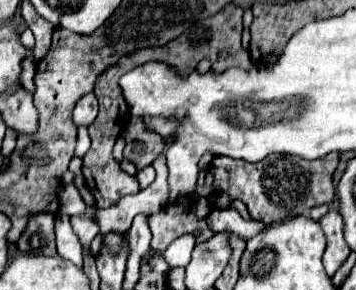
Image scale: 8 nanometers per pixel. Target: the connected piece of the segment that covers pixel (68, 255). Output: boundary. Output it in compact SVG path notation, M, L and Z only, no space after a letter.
M59 212L57 214L57 222L55 222L55 232L57 232L57 252L61 258L71 260L75 266L83 266L83 250L81 250L81 242L77 240L75 232L71 230L69 224L69 216Z

